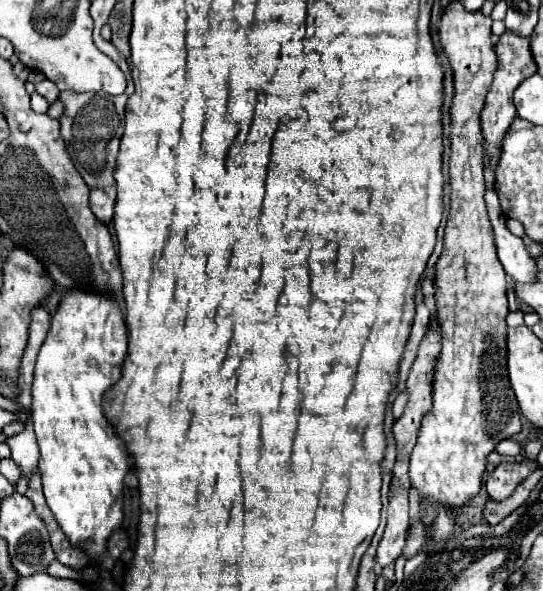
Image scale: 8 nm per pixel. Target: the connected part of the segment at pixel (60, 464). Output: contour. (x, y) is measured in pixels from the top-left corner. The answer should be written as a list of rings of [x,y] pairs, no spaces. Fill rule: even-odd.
[[[66,291],[50,319],[48,335],[34,367],[32,423],[40,445],[38,469],[42,473],[46,503],[70,543],[82,547],[92,559],[106,551],[110,533],[122,523],[122,489],[124,477],[130,469],[130,455],[102,415],[102,393],[122,377],[126,349],[128,335],[118,299],[92,295],[90,291]]]

